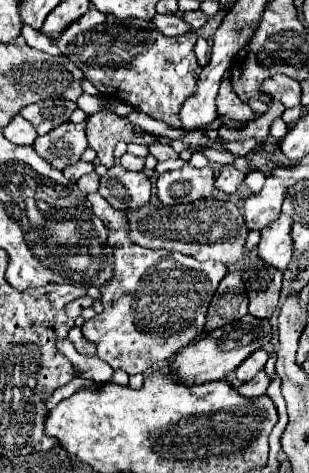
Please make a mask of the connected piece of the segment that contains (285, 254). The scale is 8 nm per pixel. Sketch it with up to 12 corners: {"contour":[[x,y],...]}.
{"contour":[[291,218],[261,230],[259,258],[285,272],[291,262]]}

